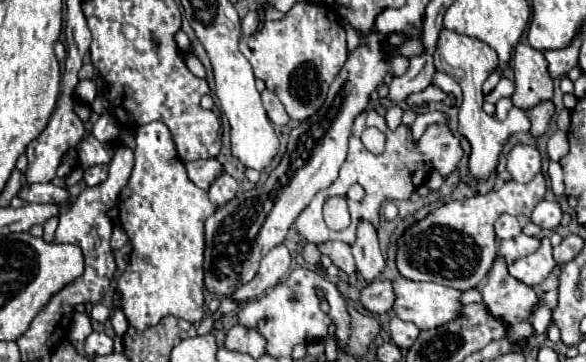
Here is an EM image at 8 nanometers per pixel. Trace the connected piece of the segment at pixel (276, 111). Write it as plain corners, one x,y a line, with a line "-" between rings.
264,90
264,92
262,92
262,102
264,102
264,108
266,108
268,118
270,118
274,124
282,126
282,124
288,124
288,122
290,122
288,114
286,114
286,110
284,110
284,106
282,106
282,102
274,96
274,92

